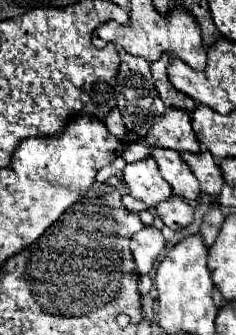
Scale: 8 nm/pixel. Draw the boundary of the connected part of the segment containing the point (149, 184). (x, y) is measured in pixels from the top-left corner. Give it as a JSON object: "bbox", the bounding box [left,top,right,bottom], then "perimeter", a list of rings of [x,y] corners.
{"bbox":[124,158,172,206],"perimeter":[[[144,158],[124,168],[124,182],[134,198],[140,198],[148,206],[158,206],[172,196],[172,186],[160,176],[154,158]]]}

